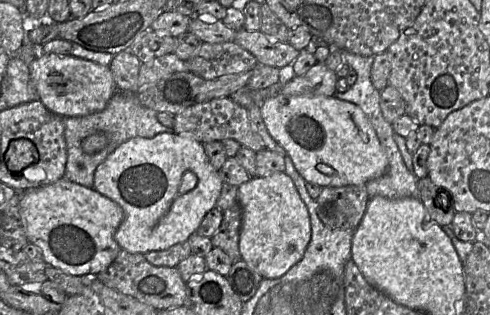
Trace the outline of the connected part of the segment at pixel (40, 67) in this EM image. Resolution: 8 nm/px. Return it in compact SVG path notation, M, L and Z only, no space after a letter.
M44 54L29 65L30 81L50 112L66 117L87 116L103 110L117 91L109 66L72 55Z

